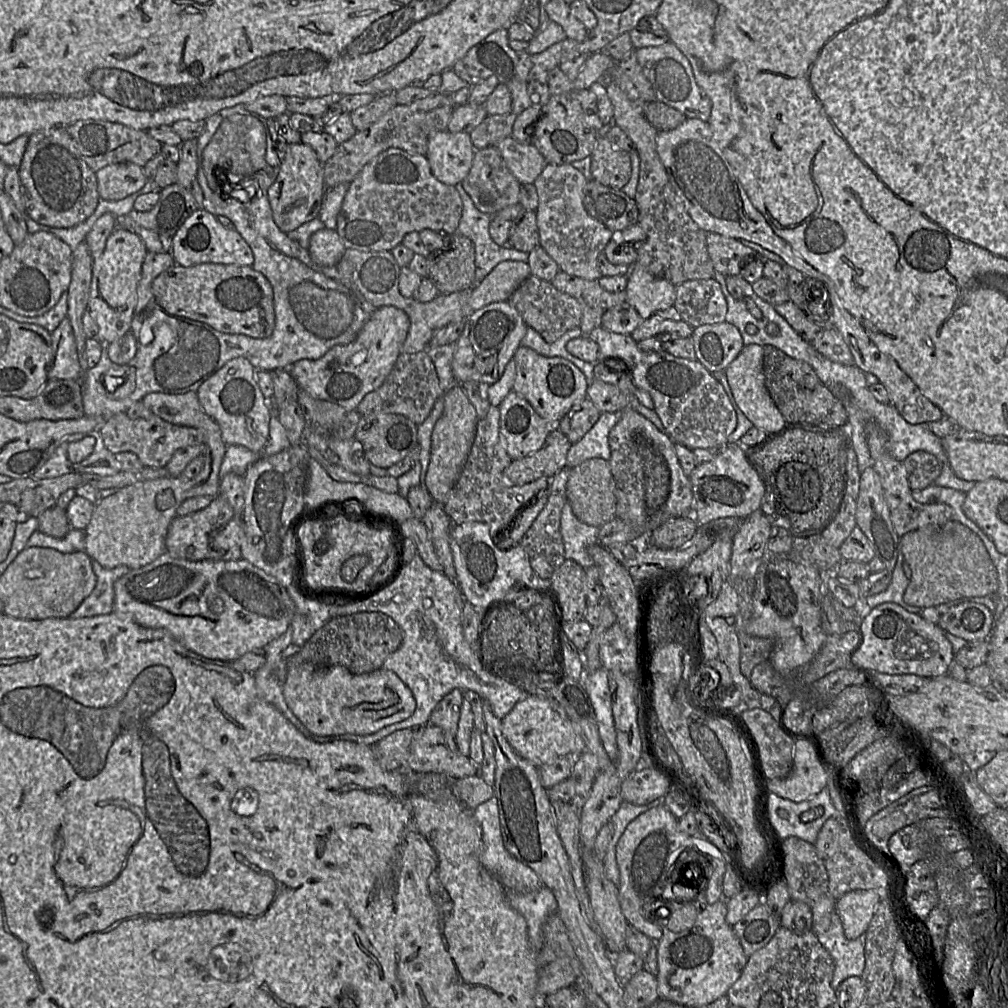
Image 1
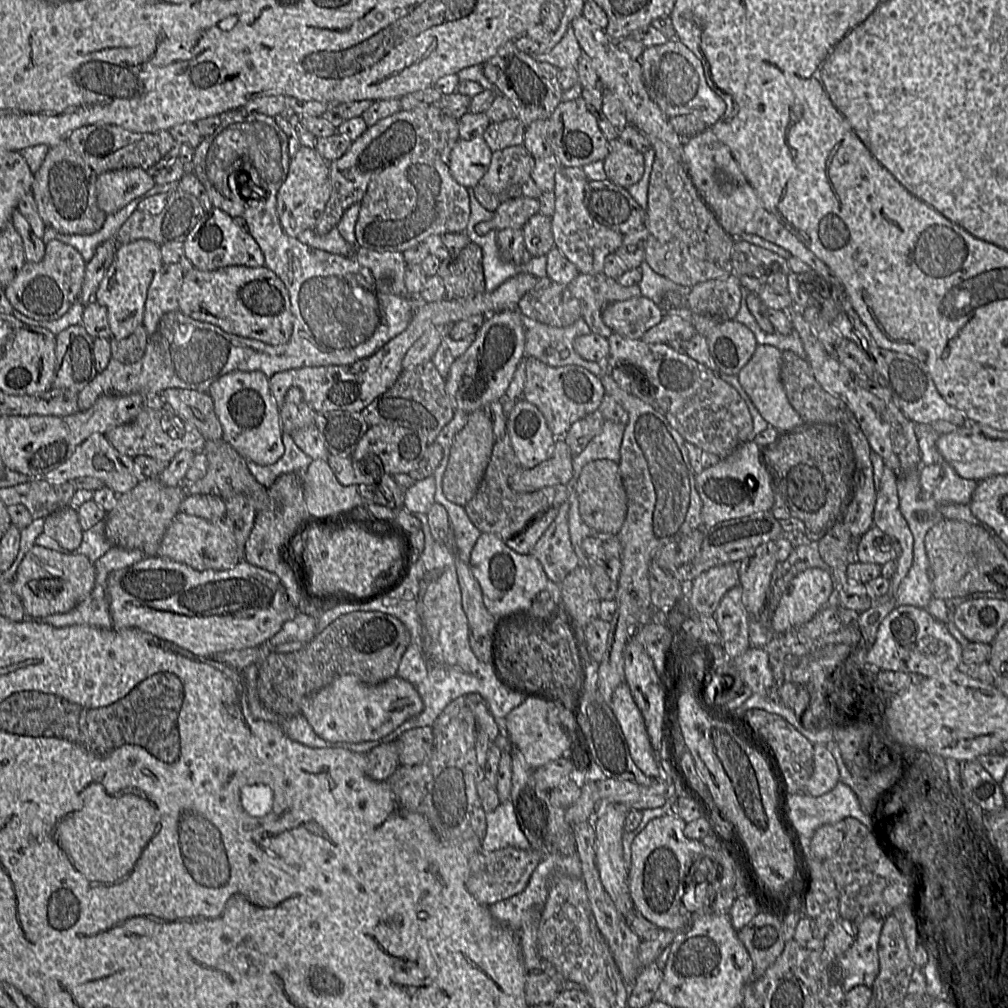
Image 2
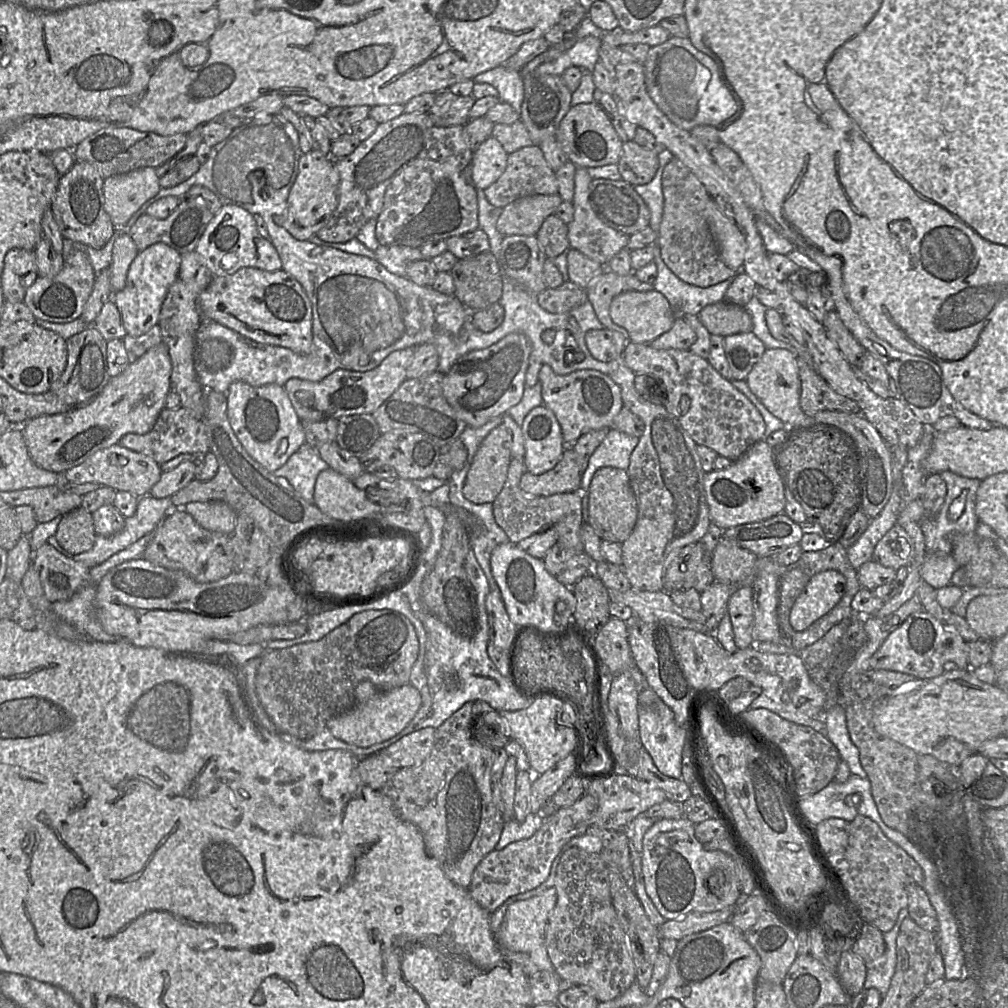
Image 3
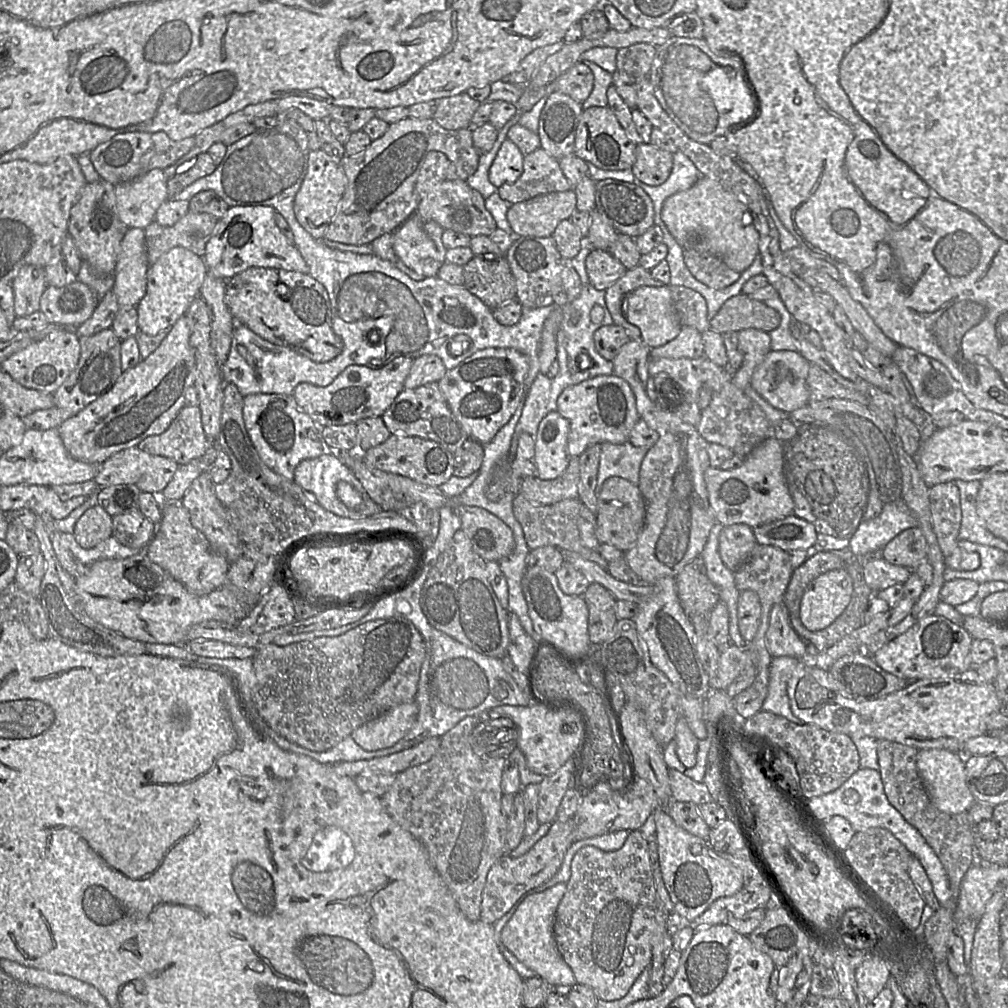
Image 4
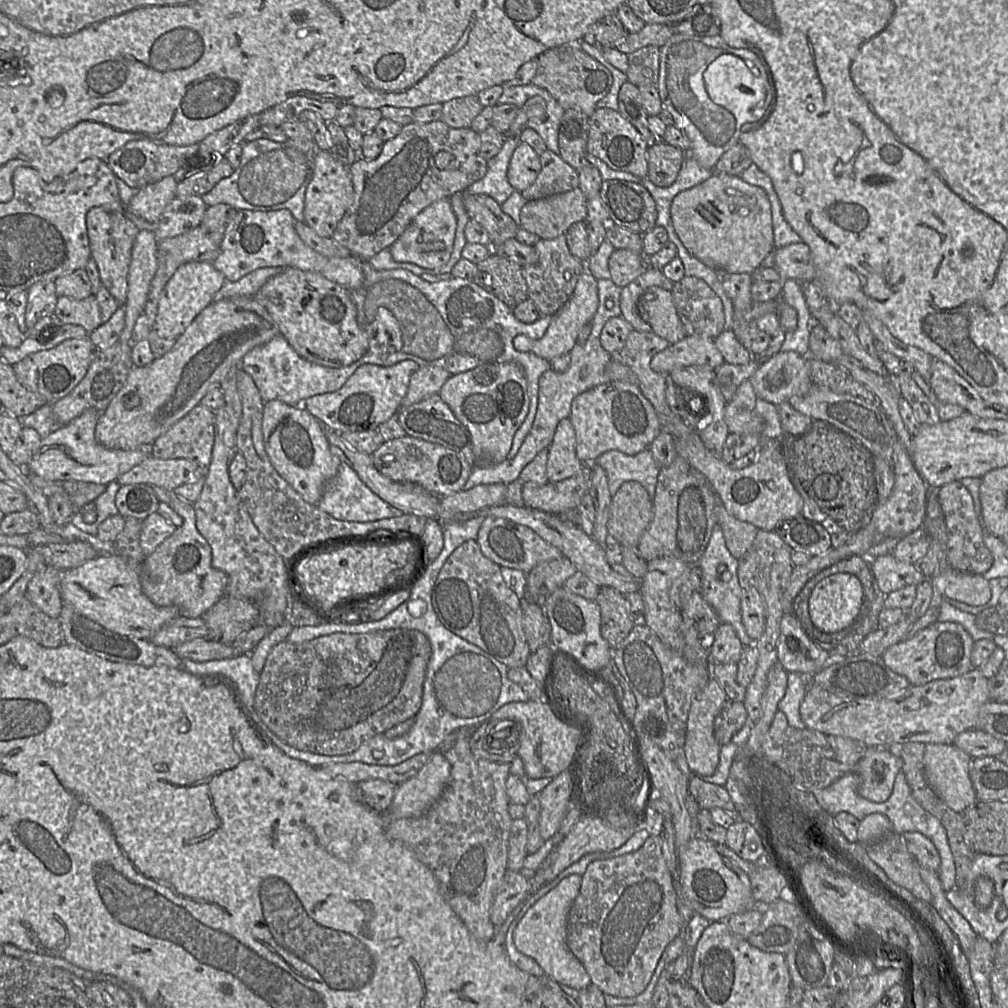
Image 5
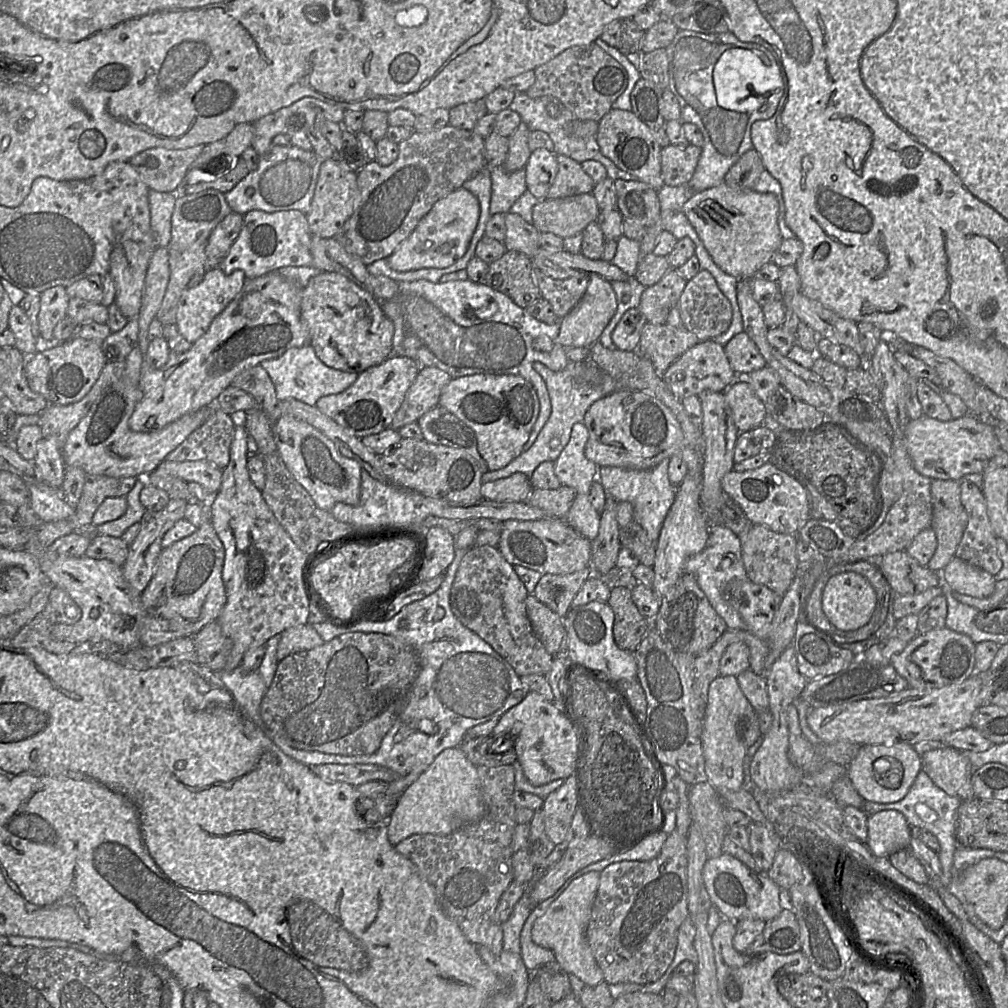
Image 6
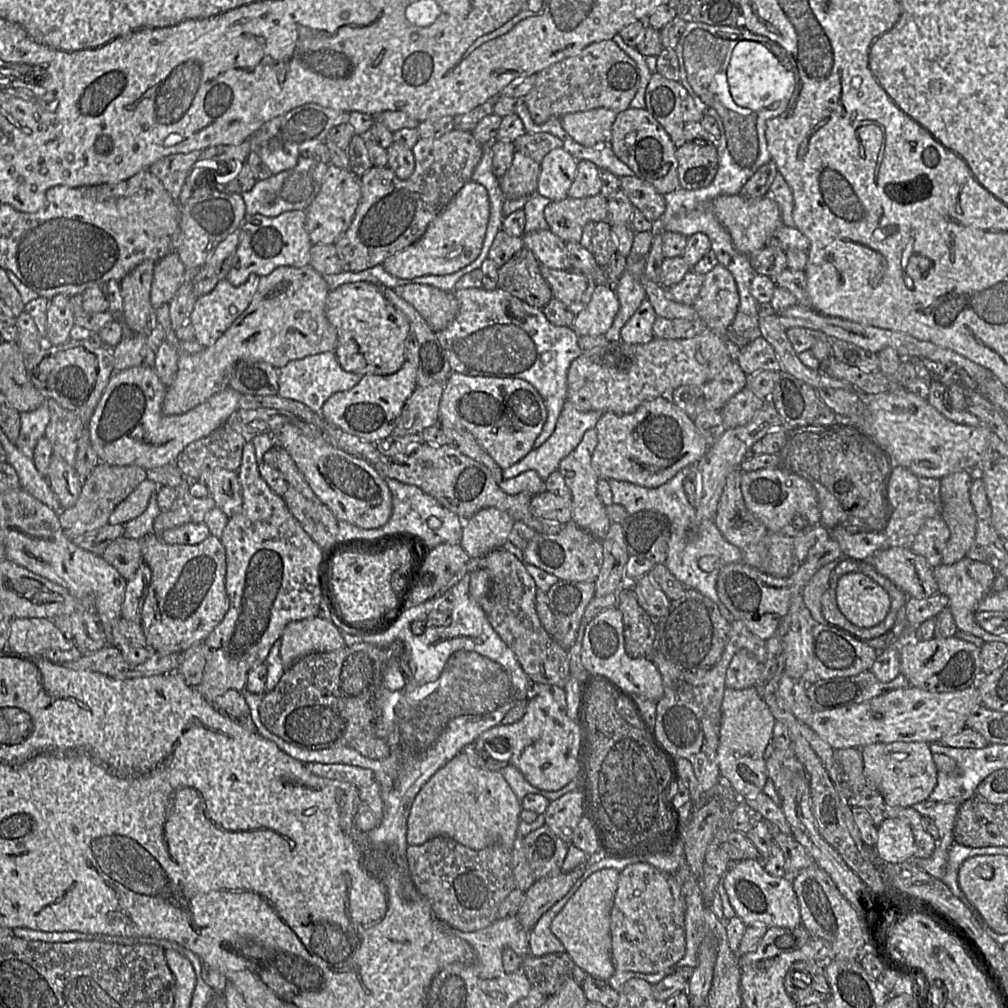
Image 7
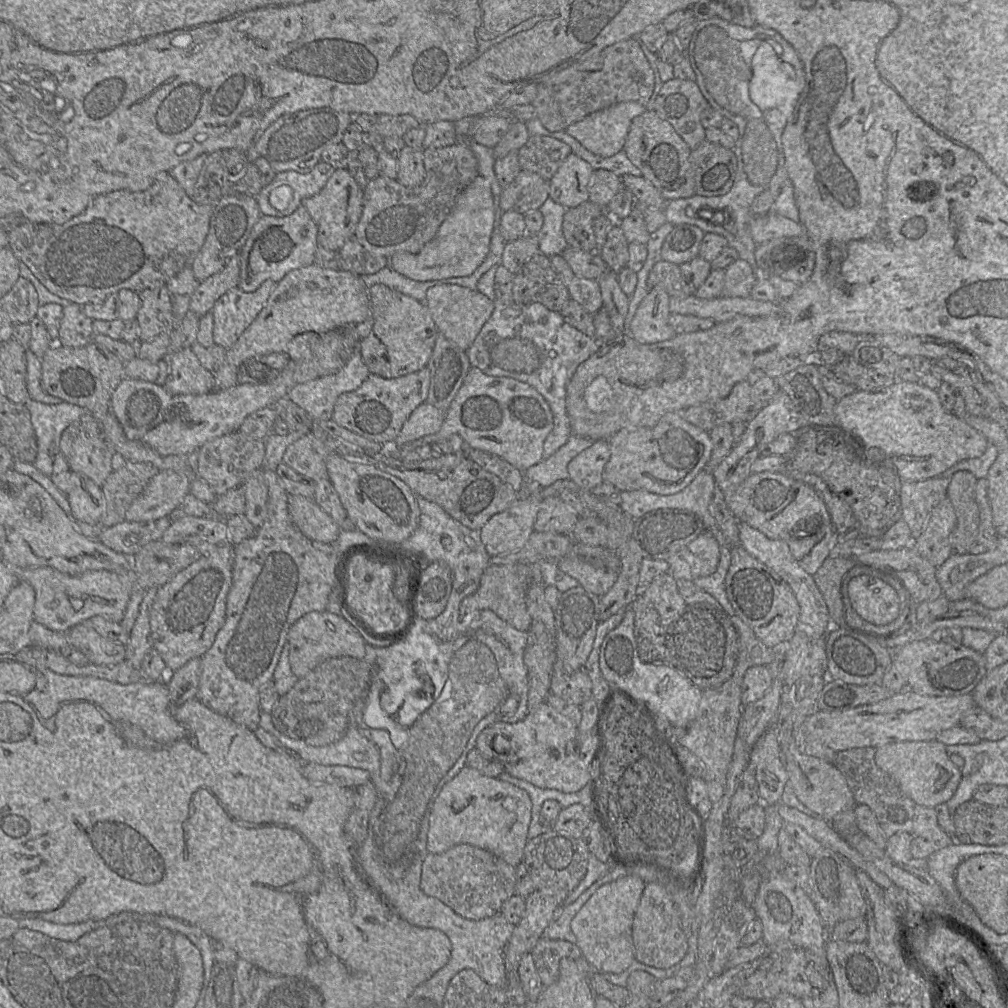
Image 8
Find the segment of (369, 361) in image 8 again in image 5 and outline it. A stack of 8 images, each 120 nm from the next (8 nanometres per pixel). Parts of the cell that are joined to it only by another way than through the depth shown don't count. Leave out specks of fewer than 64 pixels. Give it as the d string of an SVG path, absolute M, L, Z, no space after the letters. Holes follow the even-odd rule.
M285 267L270 278L255 294L266 307L279 335L305 360L342 368L367 352L369 336L357 321L357 310L350 290L317 272Z

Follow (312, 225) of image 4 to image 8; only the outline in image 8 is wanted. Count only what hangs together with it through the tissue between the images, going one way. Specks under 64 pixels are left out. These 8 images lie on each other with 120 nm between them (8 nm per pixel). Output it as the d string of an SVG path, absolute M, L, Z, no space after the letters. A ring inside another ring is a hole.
M335 169L325 187L315 196L303 201L303 206L317 226L317 244L339 251L353 234L363 211L363 189L347 169Z

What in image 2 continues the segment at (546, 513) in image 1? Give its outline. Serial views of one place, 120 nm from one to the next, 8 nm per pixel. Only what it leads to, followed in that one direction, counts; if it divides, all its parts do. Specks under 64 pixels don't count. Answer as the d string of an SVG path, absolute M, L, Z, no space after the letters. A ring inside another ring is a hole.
M569 502L558 507L556 518L530 553L540 562L547 577L556 584L560 584L570 572L580 566L570 540L568 510Z

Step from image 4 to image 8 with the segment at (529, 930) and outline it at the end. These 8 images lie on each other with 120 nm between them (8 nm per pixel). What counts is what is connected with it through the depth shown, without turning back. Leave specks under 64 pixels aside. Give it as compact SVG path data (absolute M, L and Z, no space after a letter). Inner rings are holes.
M626 875L599 887L571 921L576 945L596 972L620 974L635 961L632 939L634 915L645 887L637 875Z

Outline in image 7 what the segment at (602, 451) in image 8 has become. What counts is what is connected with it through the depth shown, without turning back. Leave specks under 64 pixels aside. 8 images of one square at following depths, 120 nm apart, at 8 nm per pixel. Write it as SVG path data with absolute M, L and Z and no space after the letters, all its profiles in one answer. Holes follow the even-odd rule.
M594 429L587 430L578 446L561 460L558 472L562 475L572 496L571 522L580 529L589 532L596 539L602 541L607 535L610 521L606 515L605 507L596 493L597 482L600 479L592 467L591 458L597 446L597 435Z

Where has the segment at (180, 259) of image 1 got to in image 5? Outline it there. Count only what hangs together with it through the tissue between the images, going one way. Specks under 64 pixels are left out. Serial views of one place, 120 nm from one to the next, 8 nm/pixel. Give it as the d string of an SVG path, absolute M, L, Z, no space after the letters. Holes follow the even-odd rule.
M287 209L271 211L238 210L220 242L218 257L212 265L227 281L235 282L265 267L291 267L317 272L350 291L358 290L364 280L363 261L358 257L326 257L308 247L295 230L297 222Z

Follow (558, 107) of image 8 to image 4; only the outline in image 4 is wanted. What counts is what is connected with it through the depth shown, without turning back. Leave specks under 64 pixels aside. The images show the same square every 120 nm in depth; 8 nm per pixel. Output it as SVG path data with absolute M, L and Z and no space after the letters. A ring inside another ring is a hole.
M583 61L576 62L557 79L546 85L547 95L560 92L582 104L591 94L594 86L594 75Z

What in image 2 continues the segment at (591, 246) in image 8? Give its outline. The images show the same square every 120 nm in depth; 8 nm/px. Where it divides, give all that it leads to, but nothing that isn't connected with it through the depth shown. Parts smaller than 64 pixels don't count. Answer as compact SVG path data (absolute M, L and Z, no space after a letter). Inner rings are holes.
M519 197L507 200L494 211L494 217L490 221L479 223L476 231L485 235L490 230L522 229L533 215L539 213L539 208L539 200L536 198Z

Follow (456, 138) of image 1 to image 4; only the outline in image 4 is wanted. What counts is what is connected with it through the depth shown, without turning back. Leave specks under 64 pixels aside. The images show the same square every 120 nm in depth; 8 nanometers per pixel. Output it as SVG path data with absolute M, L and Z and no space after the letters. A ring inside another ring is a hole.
M506 139L500 146L489 169L489 180L496 187L515 182L523 172L524 154Z

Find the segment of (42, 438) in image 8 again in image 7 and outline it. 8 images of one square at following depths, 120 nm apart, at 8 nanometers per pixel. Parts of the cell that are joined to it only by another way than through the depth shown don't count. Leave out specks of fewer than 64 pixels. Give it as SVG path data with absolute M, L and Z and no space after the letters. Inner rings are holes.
M46 403L33 411L20 413L21 428L16 446L25 456L32 459L37 442L45 437L45 430L50 420L50 411Z

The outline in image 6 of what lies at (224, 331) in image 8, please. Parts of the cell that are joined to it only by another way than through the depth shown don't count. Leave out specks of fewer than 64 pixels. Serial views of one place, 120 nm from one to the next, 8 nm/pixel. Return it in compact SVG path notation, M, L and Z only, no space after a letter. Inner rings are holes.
M220 267L208 269L203 279L196 286L188 289L179 302L175 325L180 335L190 343L198 340L208 330L214 318L239 293L245 281L246 276L242 270L226 274Z

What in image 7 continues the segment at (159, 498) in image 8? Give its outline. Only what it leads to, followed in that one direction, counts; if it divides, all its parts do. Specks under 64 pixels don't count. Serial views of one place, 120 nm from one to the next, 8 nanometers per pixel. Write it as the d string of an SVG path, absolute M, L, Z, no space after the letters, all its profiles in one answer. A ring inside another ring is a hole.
M145 479L126 499L116 506L109 517L109 524L124 524L140 516L159 488L160 486L154 481Z

